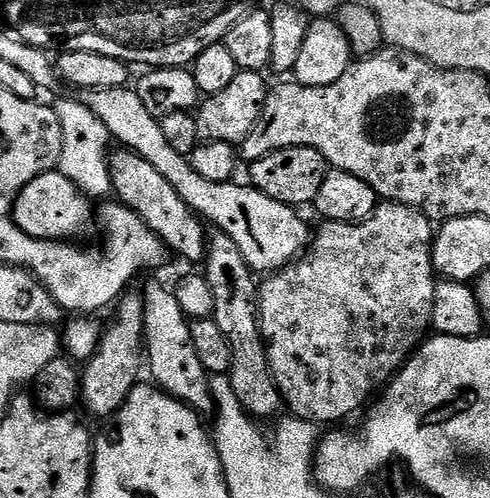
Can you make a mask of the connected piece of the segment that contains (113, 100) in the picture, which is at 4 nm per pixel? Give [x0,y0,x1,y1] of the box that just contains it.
[75,86,311,273]

